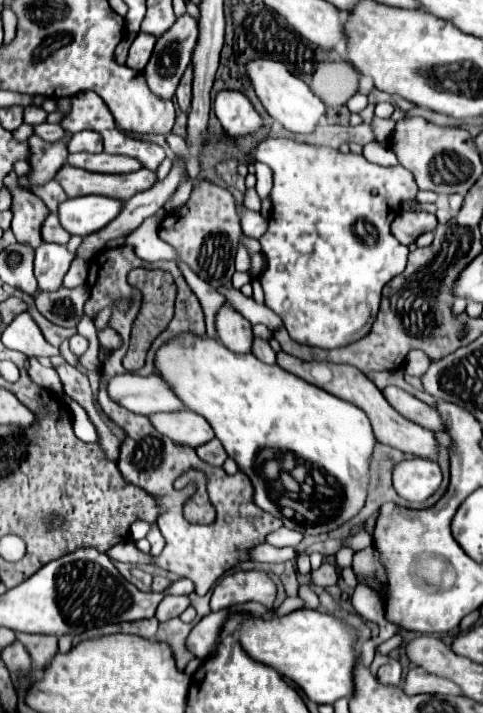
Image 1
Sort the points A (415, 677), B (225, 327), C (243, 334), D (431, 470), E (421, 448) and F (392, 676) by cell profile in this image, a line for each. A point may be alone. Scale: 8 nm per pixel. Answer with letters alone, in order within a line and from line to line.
A
B C
D
E
F

